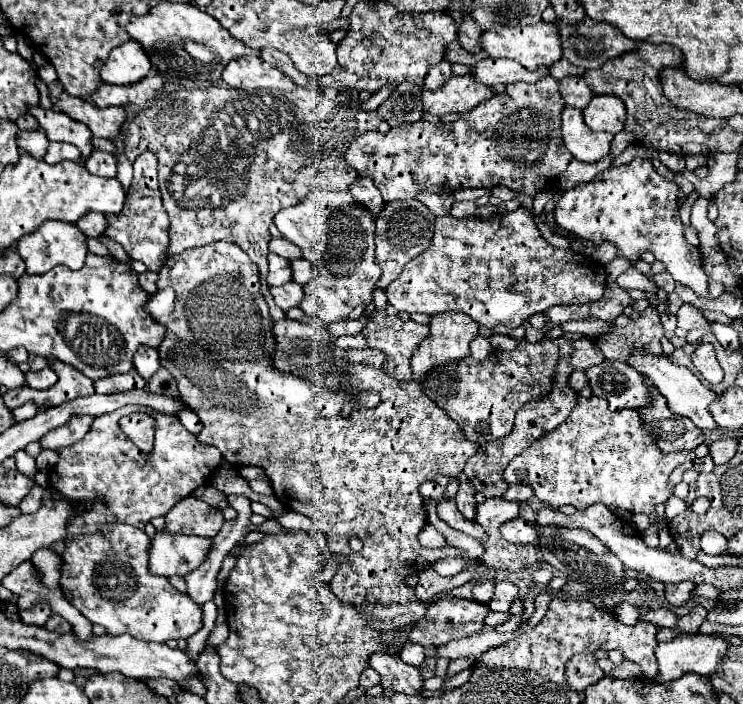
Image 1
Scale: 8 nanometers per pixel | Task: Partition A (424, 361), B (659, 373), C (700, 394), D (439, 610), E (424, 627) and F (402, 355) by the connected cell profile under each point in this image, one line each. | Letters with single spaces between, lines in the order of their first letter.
A
B C
D E
F

